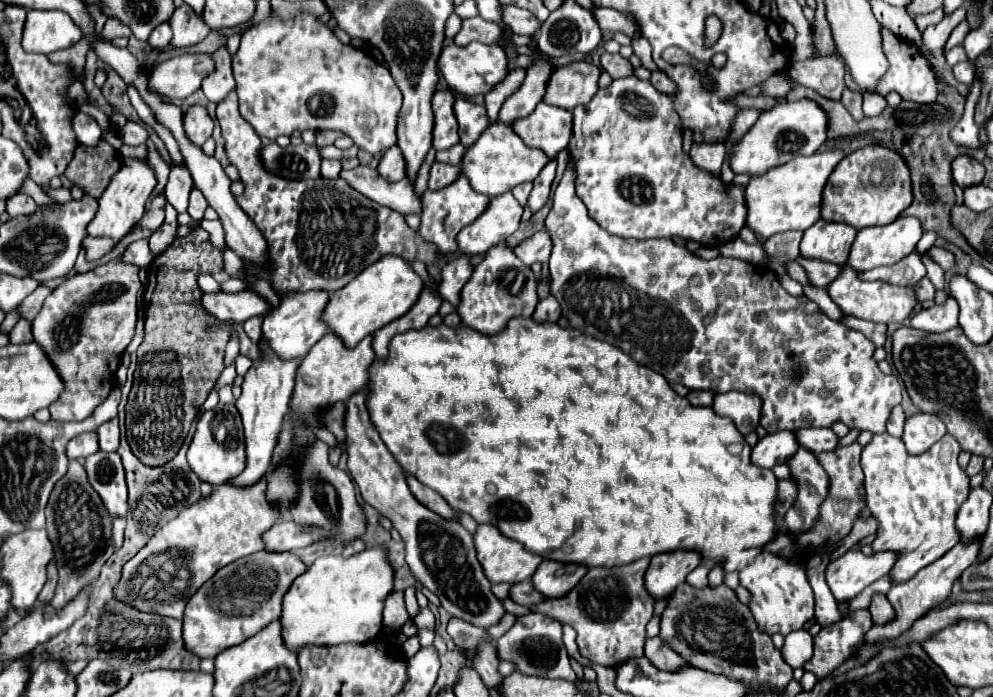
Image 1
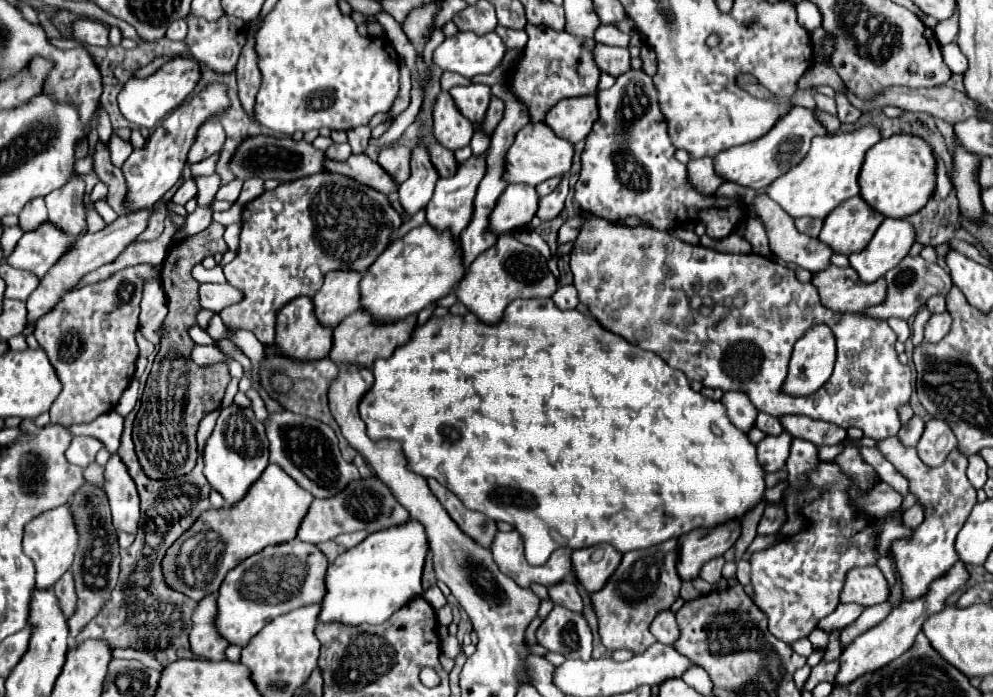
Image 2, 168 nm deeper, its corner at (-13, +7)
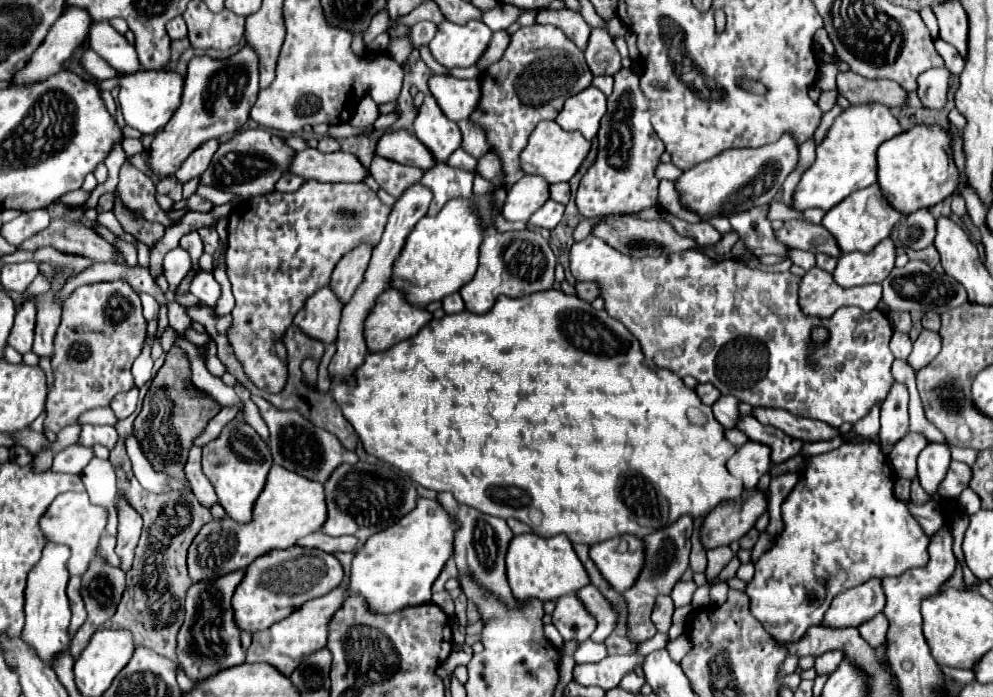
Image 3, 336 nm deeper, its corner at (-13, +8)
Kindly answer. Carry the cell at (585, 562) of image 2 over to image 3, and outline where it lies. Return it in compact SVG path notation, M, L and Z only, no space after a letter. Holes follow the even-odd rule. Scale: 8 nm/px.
M623 534L591 546L589 554L611 588L625 592L635 584L635 576L639 576L643 568L645 544L637 536Z

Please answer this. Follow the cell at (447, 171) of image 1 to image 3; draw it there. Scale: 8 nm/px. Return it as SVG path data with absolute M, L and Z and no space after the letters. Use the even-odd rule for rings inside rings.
M405 130L385 132L377 140L375 156L383 156L383 158L395 160L399 164L417 166L421 170L429 170L435 164L431 152L427 148L423 148L423 144Z

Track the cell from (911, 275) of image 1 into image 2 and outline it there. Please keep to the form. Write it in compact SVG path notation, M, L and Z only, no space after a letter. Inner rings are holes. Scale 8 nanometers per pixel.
M907 255L895 269L891 269L885 275L885 281L889 285L887 299L881 305L875 305L871 309L865 309L863 315L875 317L875 319L889 319L889 317L909 319L909 317L913 317L919 311L919 307L925 305L925 301L931 295L935 295L935 293L945 295L951 289L951 277L949 277L949 273L945 269L941 269L937 263L929 263L923 257L919 257L919 255L917 257Z

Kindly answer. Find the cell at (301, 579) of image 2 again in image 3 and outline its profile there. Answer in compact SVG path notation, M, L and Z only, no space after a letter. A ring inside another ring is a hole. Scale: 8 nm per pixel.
M291 546L287 550L273 550L255 560L233 594L235 622L245 632L267 630L271 624L283 620L311 598L319 598L343 582L341 562L323 550Z

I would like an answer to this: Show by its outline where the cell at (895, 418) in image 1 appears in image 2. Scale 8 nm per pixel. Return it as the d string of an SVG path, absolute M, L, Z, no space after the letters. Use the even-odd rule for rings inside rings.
M913 415L903 427L901 427L901 431L897 433L897 437L901 439L901 443L903 445L917 445L917 441L919 441L919 437L921 437L921 433L923 433L923 421L921 421L921 417L917 417L917 415Z

